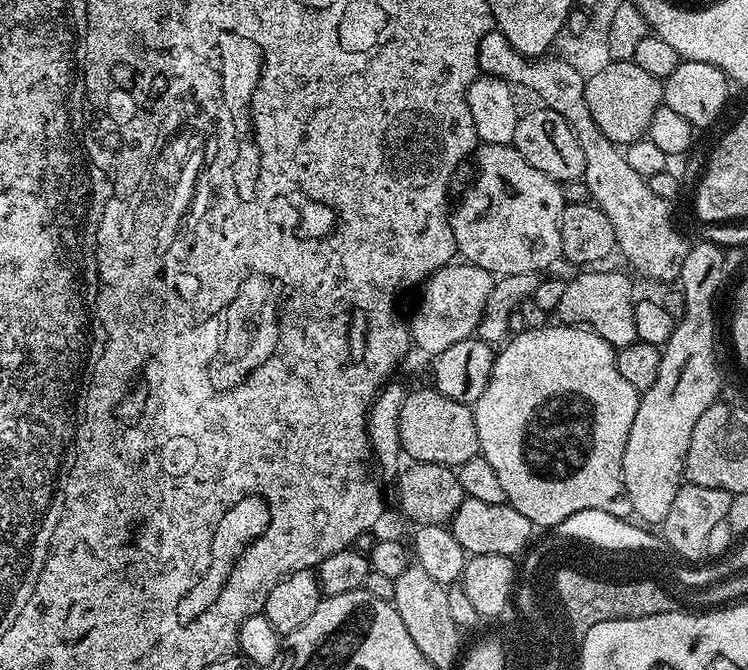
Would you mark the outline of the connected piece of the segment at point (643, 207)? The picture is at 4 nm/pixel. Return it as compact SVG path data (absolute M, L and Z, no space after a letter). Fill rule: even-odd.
M498 30L487 32L478 46L480 72L468 88L468 105L470 118L474 118L476 139L480 144L511 144L514 138L514 126L518 119L516 96L504 80L512 84L521 84L540 95L539 103L554 110L566 118L574 130L586 158L586 170L582 177L589 187L591 199L610 218L614 226L616 247L619 255L624 255L638 271L652 282L676 282L688 257L690 240L680 236L678 229L672 225L672 207L669 201L658 198L650 190L645 177L634 174L630 162L626 162L621 145L615 144L594 122L590 106L586 106L584 97L585 77L578 70L568 65L563 58L545 54L539 58L529 58L518 54L510 42ZM489 72L492 76L484 76ZM501 76L504 80L499 80Z

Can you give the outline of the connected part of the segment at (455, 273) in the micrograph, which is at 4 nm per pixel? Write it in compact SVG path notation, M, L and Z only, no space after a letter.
M453 262L432 273L419 289L420 301L412 312L411 343L435 354L454 346L454 342L469 339L480 324L493 283L492 273L467 262Z

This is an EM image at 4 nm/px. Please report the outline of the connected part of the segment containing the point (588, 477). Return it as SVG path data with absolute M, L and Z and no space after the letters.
M553 323L551 326L543 328L526 328L524 332L513 335L496 352L496 361L492 367L492 377L486 386L486 390L482 390L482 398L478 398L474 405L476 414L476 425L478 426L478 442L480 443L480 455L486 458L486 462L490 462L490 466L494 466L494 470L498 473L498 478L502 481L502 490L506 490L506 501L511 504L514 510L518 510L518 514L526 514L526 518L530 518L530 522L537 529L548 528L555 529L557 524L562 523L566 518L570 518L570 514L578 514L578 510L606 510L606 514L614 514L615 516L623 516L625 518L633 515L632 503L628 497L628 491L624 489L624 451L626 450L626 442L630 434L630 426L634 426L634 414L640 405L641 393L634 390L634 386L630 386L630 382L626 382L626 378L622 378L622 374L618 370L618 362L616 361L616 349L612 345L607 344L602 337L594 334L589 328L573 328L570 324Z

